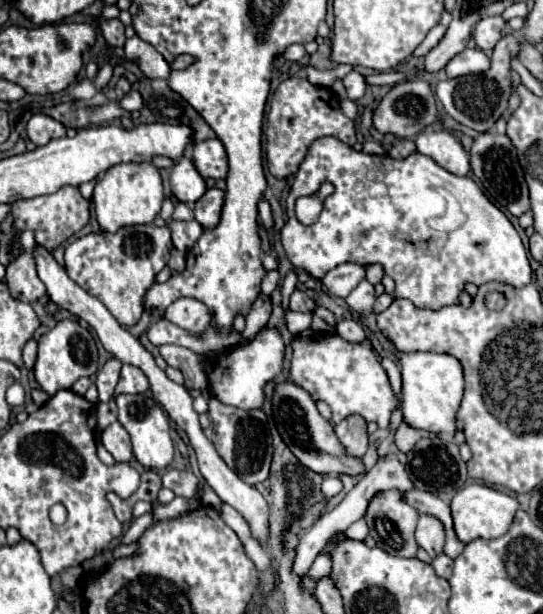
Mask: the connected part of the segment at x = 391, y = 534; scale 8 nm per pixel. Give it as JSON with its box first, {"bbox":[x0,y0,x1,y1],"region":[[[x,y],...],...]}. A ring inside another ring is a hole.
{"bbox":[364,489,418,557],"region":[[[388,489],[386,493],[376,493],[366,509],[364,519],[370,527],[372,539],[380,549],[396,557],[416,557],[418,545],[414,541],[414,529],[416,529],[418,511],[404,501],[404,493],[400,489]]]}

